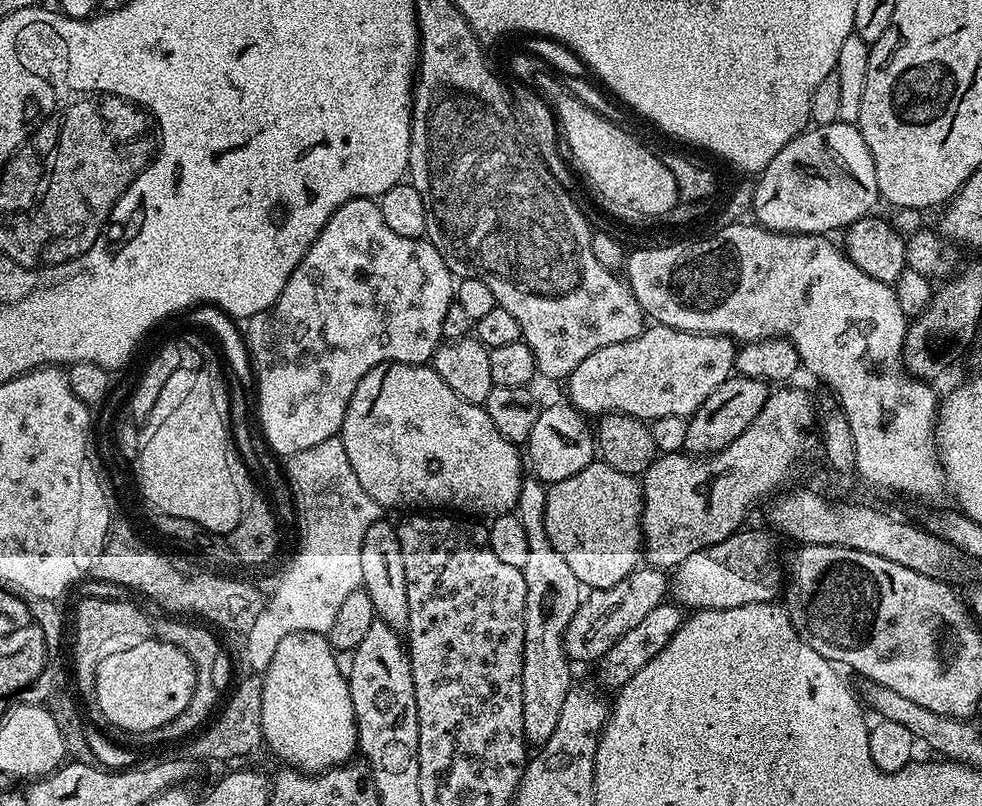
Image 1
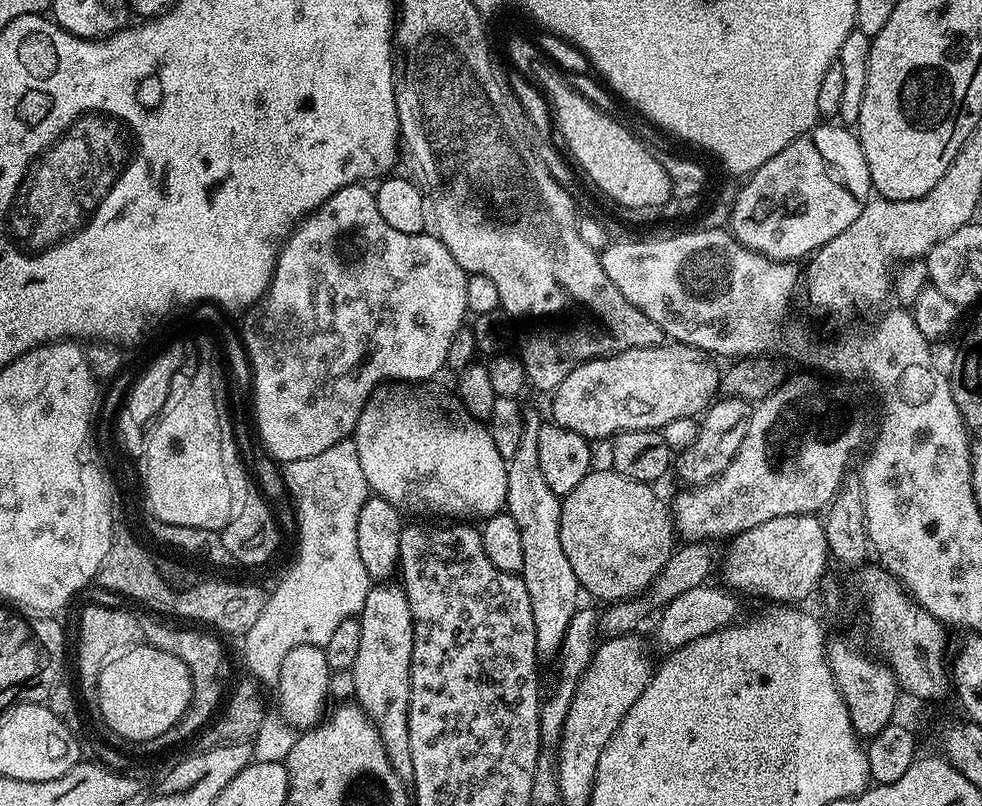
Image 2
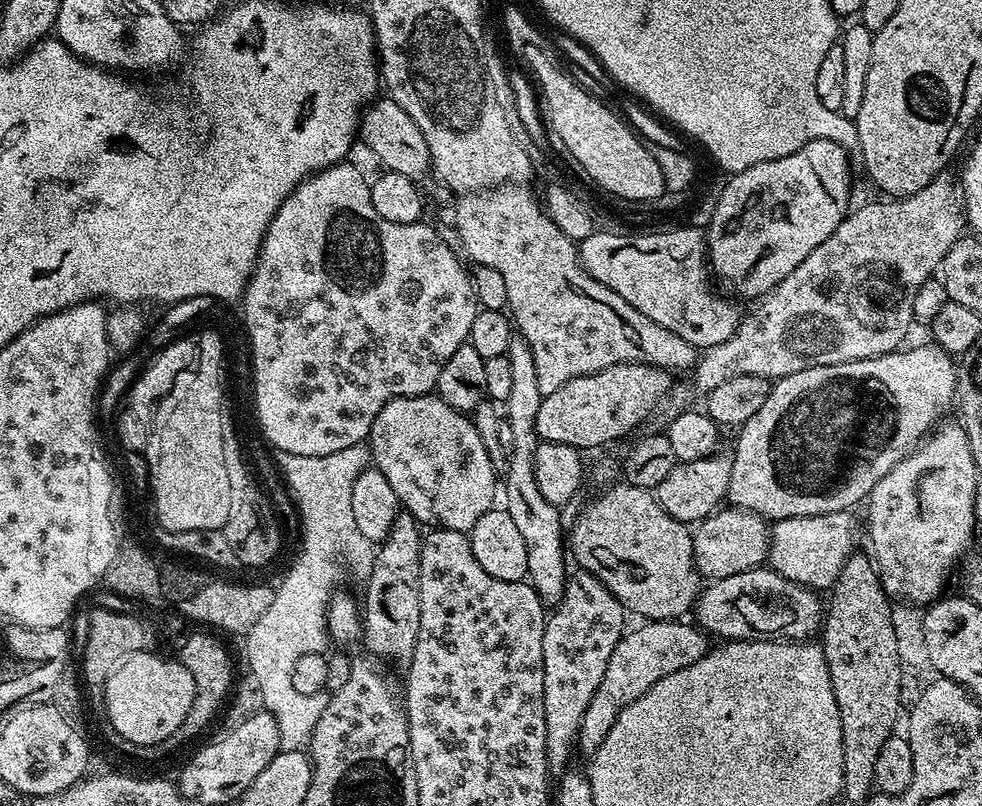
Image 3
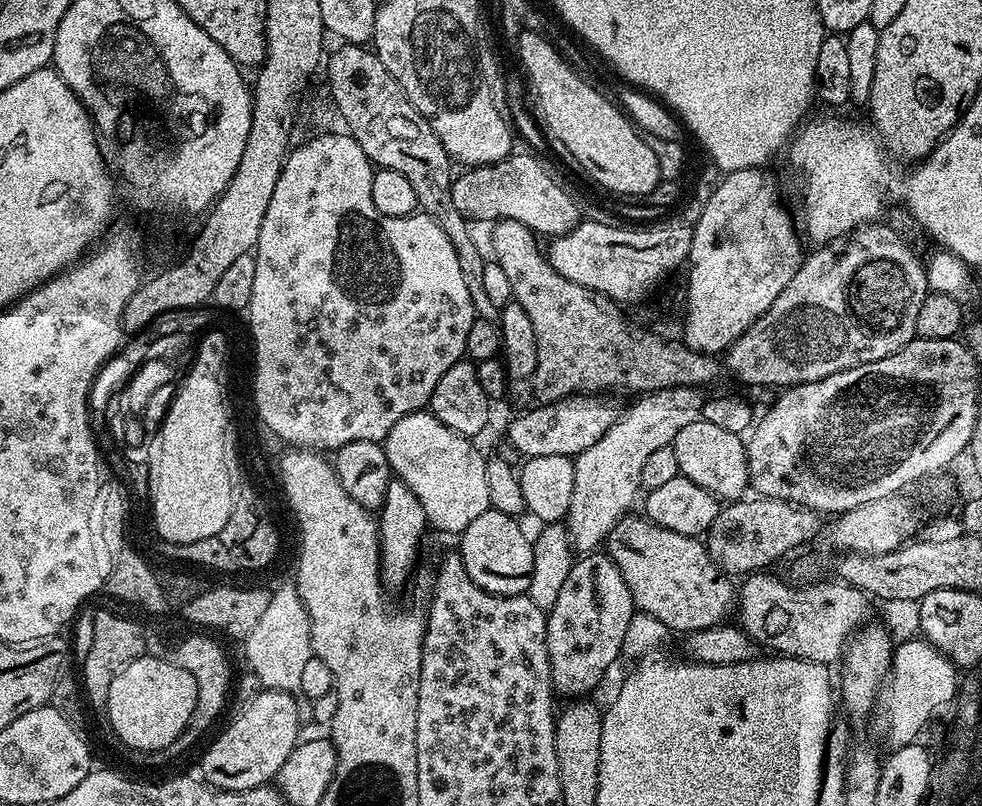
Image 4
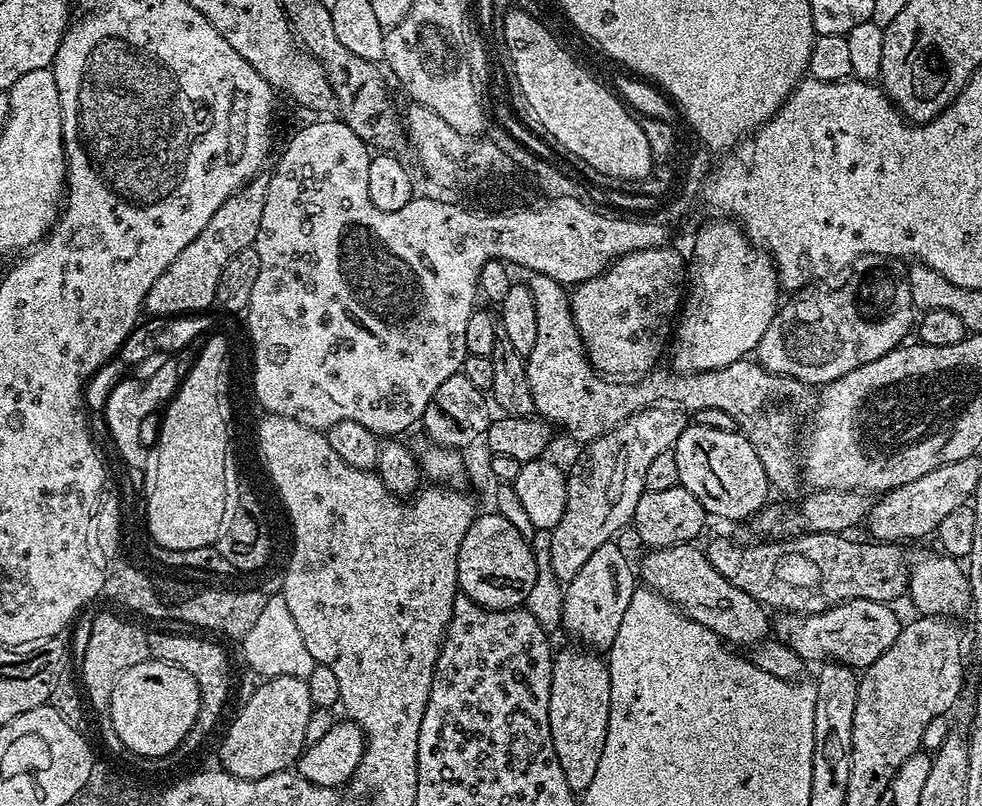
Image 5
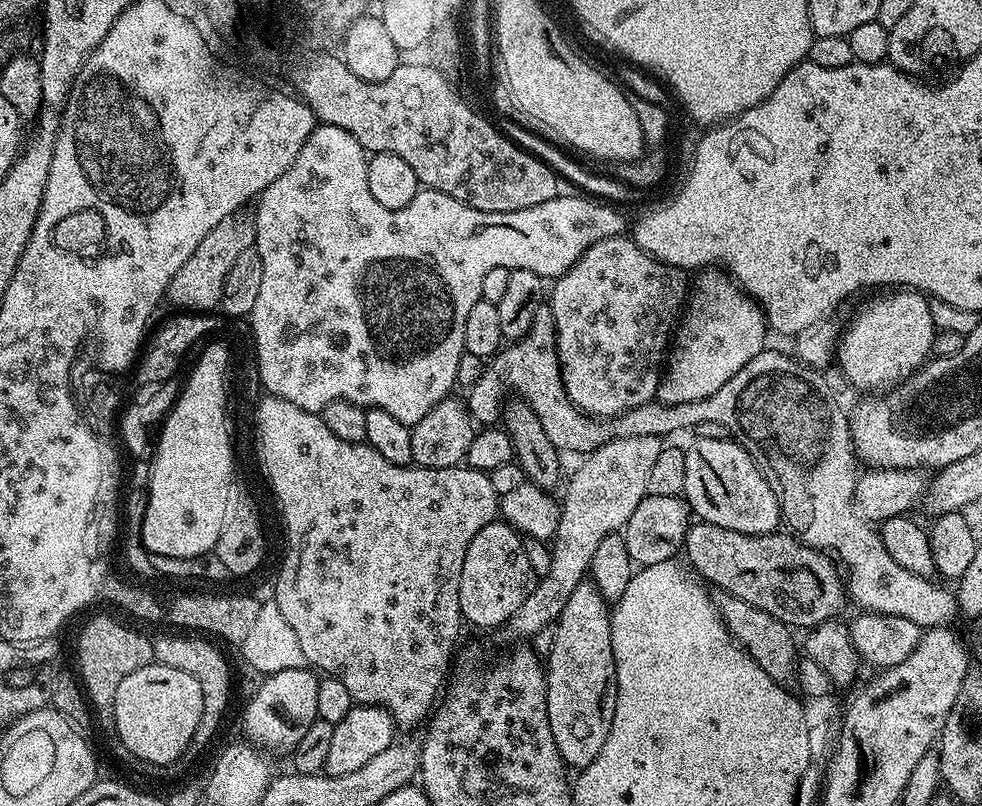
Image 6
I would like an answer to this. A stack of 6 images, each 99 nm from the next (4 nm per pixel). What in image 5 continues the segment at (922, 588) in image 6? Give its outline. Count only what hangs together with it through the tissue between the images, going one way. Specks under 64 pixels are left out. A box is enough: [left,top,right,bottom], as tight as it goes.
[526,274,814,492]

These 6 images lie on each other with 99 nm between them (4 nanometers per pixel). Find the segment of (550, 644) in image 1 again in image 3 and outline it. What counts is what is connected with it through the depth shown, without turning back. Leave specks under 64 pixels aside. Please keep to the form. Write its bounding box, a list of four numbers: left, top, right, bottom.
[502,334,570,606]

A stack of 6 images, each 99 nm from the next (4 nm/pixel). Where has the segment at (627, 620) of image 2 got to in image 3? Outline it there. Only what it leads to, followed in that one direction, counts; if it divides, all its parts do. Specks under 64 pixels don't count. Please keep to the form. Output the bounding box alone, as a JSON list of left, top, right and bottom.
[691,506,770,582]

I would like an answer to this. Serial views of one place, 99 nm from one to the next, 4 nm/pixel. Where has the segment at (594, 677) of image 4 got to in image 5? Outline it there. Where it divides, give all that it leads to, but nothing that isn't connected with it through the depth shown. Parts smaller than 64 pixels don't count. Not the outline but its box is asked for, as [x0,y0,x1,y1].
[561,542,638,650]

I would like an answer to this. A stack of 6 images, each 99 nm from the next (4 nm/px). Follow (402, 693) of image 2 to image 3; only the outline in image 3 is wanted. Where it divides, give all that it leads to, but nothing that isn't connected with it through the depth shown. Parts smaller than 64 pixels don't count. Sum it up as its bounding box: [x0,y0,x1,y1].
[362,510,422,662]

